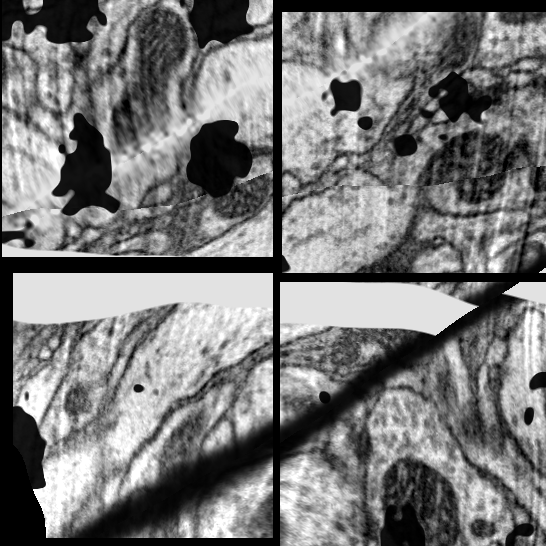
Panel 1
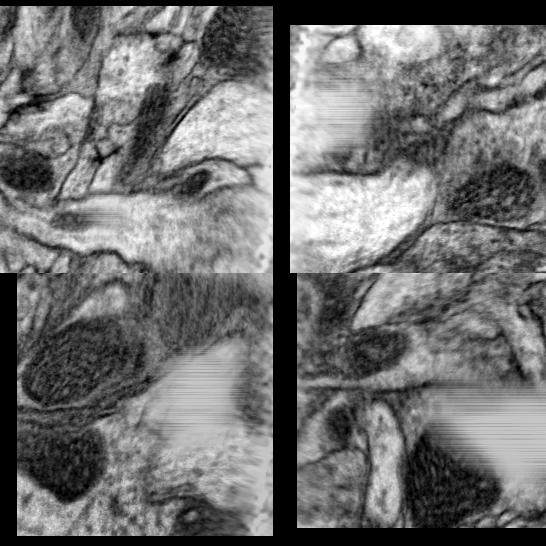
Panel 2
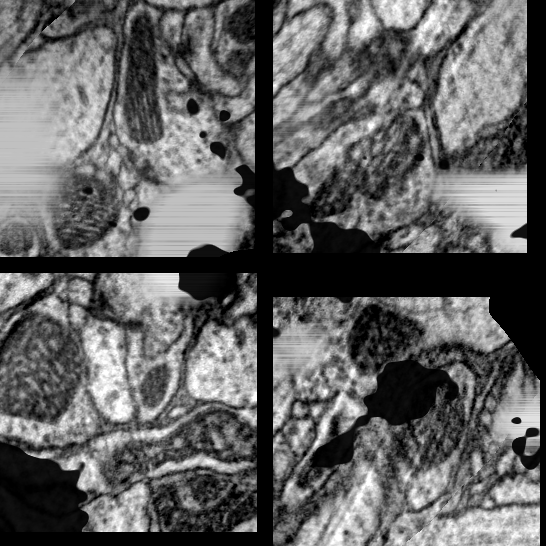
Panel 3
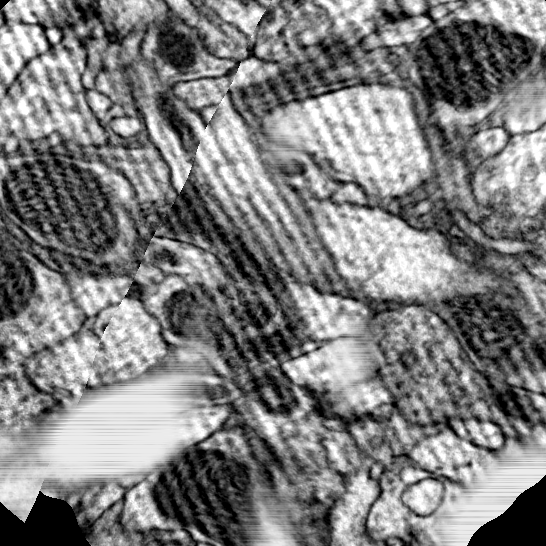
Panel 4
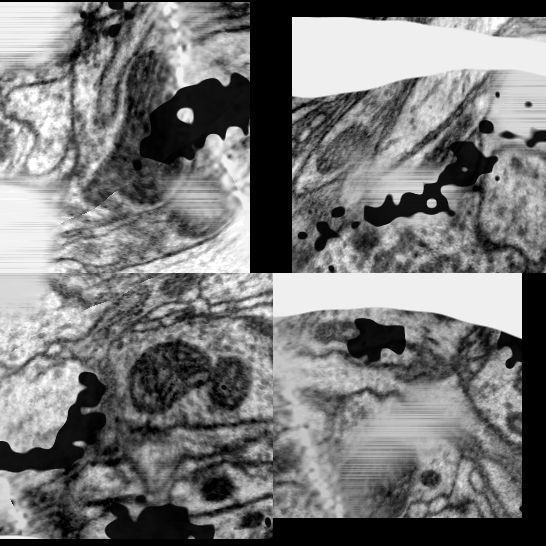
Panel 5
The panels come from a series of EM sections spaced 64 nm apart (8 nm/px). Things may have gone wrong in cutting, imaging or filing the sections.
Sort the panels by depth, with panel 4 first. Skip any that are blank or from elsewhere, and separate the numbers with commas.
4, 2, 3, 5, 1

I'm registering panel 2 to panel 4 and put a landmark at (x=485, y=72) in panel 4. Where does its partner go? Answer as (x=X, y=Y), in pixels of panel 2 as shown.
(x=263, y=35)

